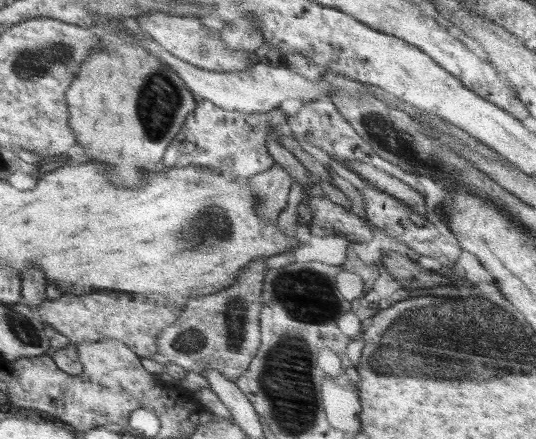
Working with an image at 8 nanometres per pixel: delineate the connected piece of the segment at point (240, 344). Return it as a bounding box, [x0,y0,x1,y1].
[159,259,267,382]

